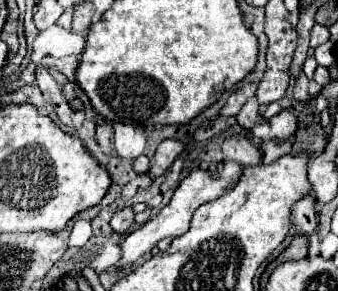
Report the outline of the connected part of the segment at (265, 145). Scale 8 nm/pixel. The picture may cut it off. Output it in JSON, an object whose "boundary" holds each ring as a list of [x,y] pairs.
{"boundary":[[[275,139],[263,141],[263,143],[261,143],[263,163],[273,163],[273,161],[277,161],[277,157],[281,157],[281,155],[285,155],[285,153],[291,151],[291,145],[293,145],[291,139],[287,139],[287,141],[275,141]]]}

